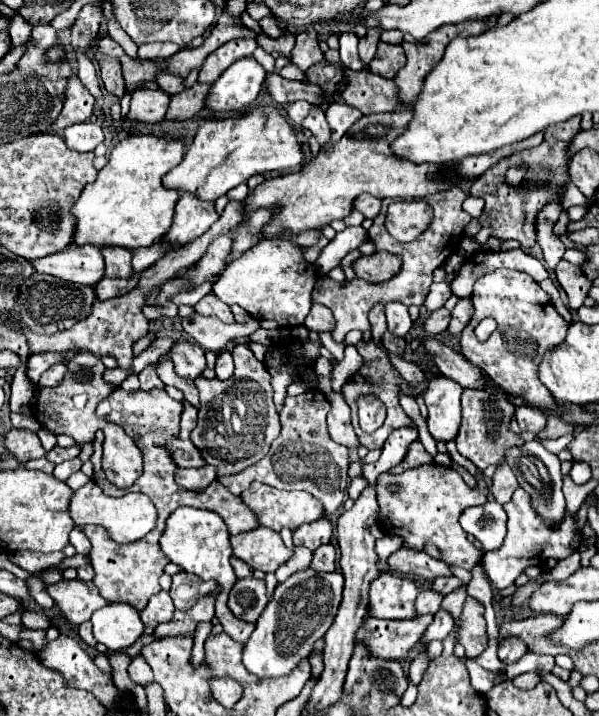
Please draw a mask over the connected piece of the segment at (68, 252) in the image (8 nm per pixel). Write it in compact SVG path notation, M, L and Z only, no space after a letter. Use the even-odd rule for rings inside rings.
M70 245L60 253L30 259L38 273L48 273L64 281L94 287L104 277L102 255L94 245Z

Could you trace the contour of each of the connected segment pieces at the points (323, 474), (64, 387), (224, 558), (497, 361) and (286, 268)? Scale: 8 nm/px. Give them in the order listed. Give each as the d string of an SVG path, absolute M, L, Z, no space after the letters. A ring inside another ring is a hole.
M310 389L298 397L286 397L284 409L282 409L282 433L280 437L272 443L270 451L266 453L264 459L258 463L250 465L238 475L230 477L218 477L224 487L228 487L234 495L240 495L252 481L266 483L274 489L284 489L284 491L308 491L314 495L326 515L332 515L346 497L346 489L350 485L348 477L348 449L334 443L328 435L326 429L326 415L330 411L330 403L326 395L318 389Z
M78 351L72 357L68 357L66 367L68 367L68 371L64 375L64 381L58 387L38 389L38 397L36 397L36 403L34 403L34 417L52 435L62 435L64 433L64 435L72 437L78 445L90 443L90 441L94 441L94 433L98 429L102 429L102 421L98 421L100 417L96 415L96 407L116 387L112 383L104 381L102 375L104 375L106 367L102 365L100 357L96 357L94 353Z
M178 507L166 521L160 547L170 557L170 561L180 565L184 571L198 575L202 579L216 579L224 597L228 595L226 587L232 587L236 583L234 569L228 561L232 555L230 533L224 519L214 511L204 511L196 507Z
M496 269L494 273L488 273L474 283L472 305L474 315L460 333L460 353L468 361L478 365L496 385L500 385L508 393L526 397L526 401L530 401L532 405L552 405L554 399L538 381L536 371L538 361L544 357L546 349L564 341L568 323L558 315L550 297L530 275L510 269ZM486 317L496 319L498 327L488 341L480 343L474 335L474 329Z
M262 239L246 257L230 263L212 291L228 305L240 305L254 319L274 319L280 327L298 327L304 323L312 305L312 289L318 281L318 271L304 261L302 249L290 241Z

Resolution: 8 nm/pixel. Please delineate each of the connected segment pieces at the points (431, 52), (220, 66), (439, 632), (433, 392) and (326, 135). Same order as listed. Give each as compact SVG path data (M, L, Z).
M462 21L458 25L442 25L442 29L436 29L434 33L428 35L428 45L414 45L414 43L402 43L406 51L406 65L398 71L398 77L394 77L402 99L410 103L422 89L424 79L428 73L440 63L444 57L446 45L454 37L470 37L470 35L480 35L486 31L484 21Z
M234 39L234 41L228 41L226 45L220 45L214 53L210 53L210 57L206 57L200 69L198 81L212 85L230 63L252 55L256 45L258 45L256 39Z
M440 609L440 611L434 615L434 621L432 621L432 623L428 625L428 629L422 633L422 637L420 637L420 645L422 645L422 647L418 647L418 651L424 651L426 645L428 645L430 641L434 641L434 639L444 639L444 637L452 631L452 627L454 627L452 617L450 617L444 609Z
M436 375L436 377L430 379L430 385L422 395L424 395L426 407L430 411L430 415L428 415L428 431L430 431L430 435L436 441L442 441L442 443L454 441L456 435L458 435L458 429L460 429L460 395L462 395L462 387L454 385L454 381L450 381L448 377Z
M312 105L308 117L302 121L302 127L312 131L312 135L322 143L322 141L330 141L330 129L326 125L326 119L324 119L324 111L318 107L318 105Z

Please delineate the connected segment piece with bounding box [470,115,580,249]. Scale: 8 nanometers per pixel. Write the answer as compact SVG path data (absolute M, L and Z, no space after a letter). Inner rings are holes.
M580 115L572 117L570 121L550 125L544 133L544 141L538 147L504 157L502 161L498 161L496 165L492 165L488 171L484 171L480 177L476 177L472 181L470 195L480 197L486 203L478 221L482 227L492 229L490 237L496 237L500 241L514 239L520 243L522 249L530 249L536 243L536 215L542 211L544 205L554 201L554 195L556 195L556 203L562 201L564 193L560 193L560 191L566 189L568 165L570 165L568 145L572 143L572 139L578 131L580 131ZM510 167L528 167L528 173L526 173L526 179L522 181L522 185L508 187L506 171Z

